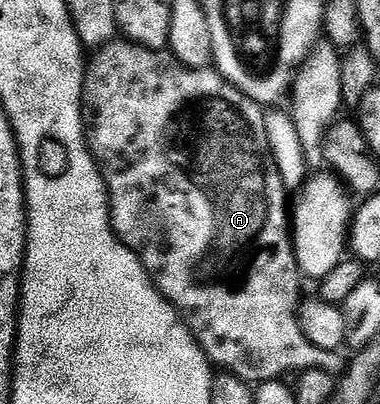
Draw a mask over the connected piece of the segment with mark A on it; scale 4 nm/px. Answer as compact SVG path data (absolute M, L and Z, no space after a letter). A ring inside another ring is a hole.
M117 37L112 42L104 44L93 55L96 56L93 59L91 56L87 60L84 73L84 97L87 112L90 114L90 126L87 128L86 138L89 147L92 148L92 157L96 161L96 166L100 168L100 176L104 179L104 186L108 189L108 206L112 213L112 228L116 230L116 236L143 261L144 268L151 275L152 282L156 284L156 288L161 295L177 311L183 313L182 318L187 323L188 330L192 332L205 355L208 356L213 364L222 365L220 366L221 368L231 372L233 375L237 375L238 378L244 379L245 382L251 385L283 380L288 377L284 375L290 374L291 371L299 373L301 371L318 370L330 373L333 377L339 376L345 370L343 354L340 351L318 349L318 345L314 345L309 341L300 328L298 306L302 299L302 295L299 295L302 272L298 264L296 264L294 235L290 230L290 195L285 190L282 177L279 175L278 165L275 164L271 149L268 147L266 125L264 124L265 108L241 93L237 87L233 87L227 79L220 76L219 71L207 67L188 67L182 61L178 61L178 57L168 49L155 51L149 47L142 46L140 43L133 43L127 37ZM120 91L138 91L138 93L142 91L140 93L142 97L148 95L148 97L152 97L150 103L158 103L160 105L160 109L158 109L160 111L160 121L162 121L160 131L164 131L162 135L166 135L166 141L168 141L168 135L174 137L174 135L178 135L176 131L184 131L184 127L174 127L176 125L176 117L180 113L184 113L186 117L196 117L198 111L192 111L192 109L200 109L200 117L202 119L210 117L210 125L204 123L204 121L200 121L200 125L198 125L200 131L202 131L202 141L188 143L188 163L130 163L128 151L126 149L122 151L122 145L116 145L118 139L114 139L114 137L118 137L118 135L116 135L116 127L112 125L112 113L102 119L104 107L112 105L112 103L106 103L106 101L112 101L114 93L120 99L120 95L122 95Z

